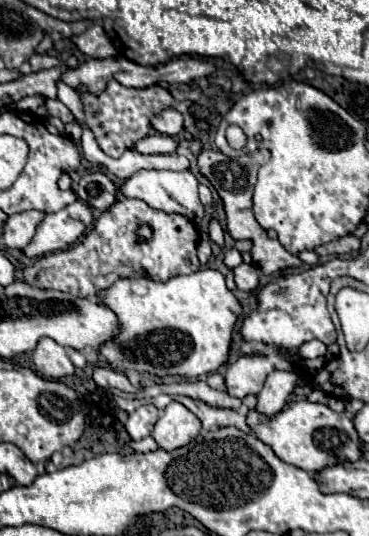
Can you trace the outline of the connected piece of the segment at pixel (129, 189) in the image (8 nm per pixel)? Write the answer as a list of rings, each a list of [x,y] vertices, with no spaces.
[[[139,170],[131,178],[125,180],[125,184],[121,186],[121,192],[127,198],[139,198],[139,200],[147,202],[151,208],[163,210],[165,214],[181,214],[197,226],[201,226],[201,220],[205,216],[205,208],[199,202],[199,196],[197,196],[197,180],[189,170],[183,170],[183,172]]]

